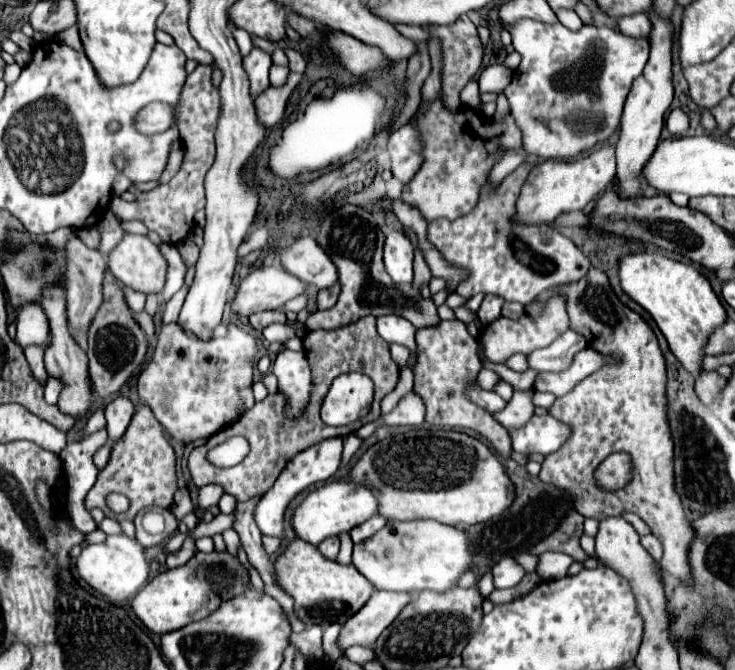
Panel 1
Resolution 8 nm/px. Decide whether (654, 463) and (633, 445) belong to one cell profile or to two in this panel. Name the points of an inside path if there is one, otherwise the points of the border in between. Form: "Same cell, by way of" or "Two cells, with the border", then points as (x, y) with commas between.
Same cell, by way of (641, 459)

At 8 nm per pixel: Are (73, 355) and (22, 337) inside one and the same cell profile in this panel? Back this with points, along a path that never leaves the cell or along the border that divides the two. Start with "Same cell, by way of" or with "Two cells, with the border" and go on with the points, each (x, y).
Two cells, with the border (40, 301), (50, 330), (48, 333), (48, 346), (45, 350)

